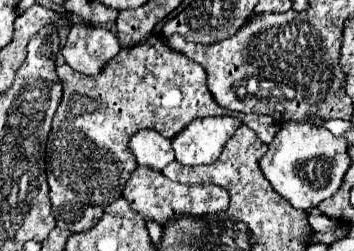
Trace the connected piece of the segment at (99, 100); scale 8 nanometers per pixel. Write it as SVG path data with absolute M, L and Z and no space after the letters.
M155 34L141 46L121 50L119 56L95 76L79 74L67 64L57 66L57 74L63 82L63 98L53 116L53 128L47 140L47 182L57 226L69 232L87 232L93 228L101 220L105 208L123 194L125 182L137 168L135 156L129 150L129 136L143 128L151 128L159 130L165 138L175 138L195 118L229 114L229 110L219 108L209 94L201 66L167 48L163 38Z

